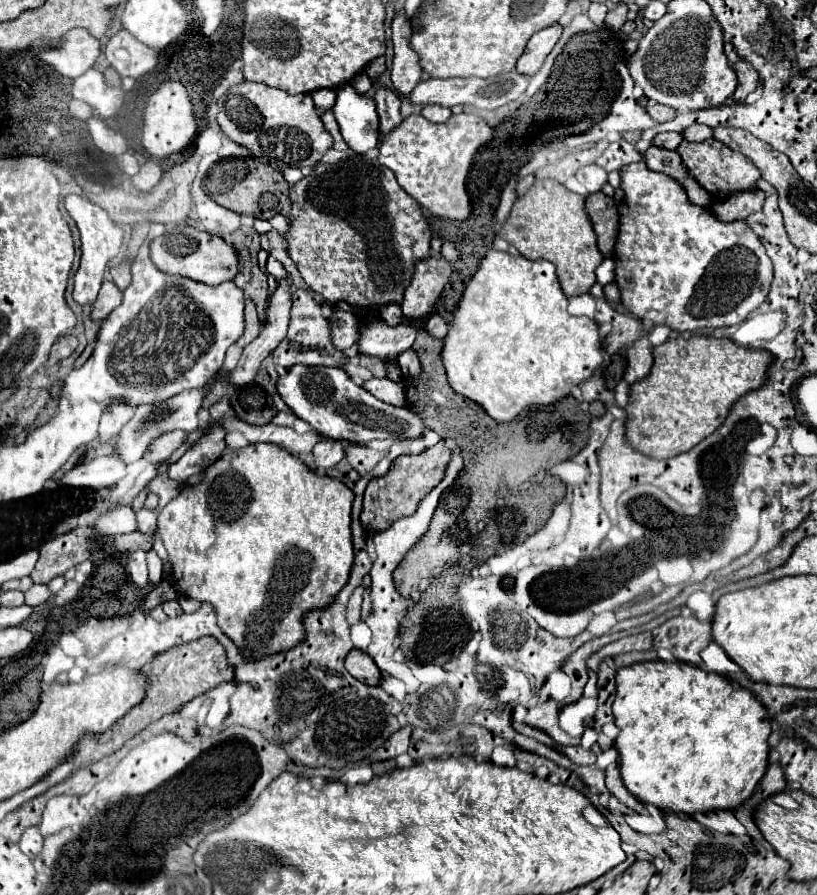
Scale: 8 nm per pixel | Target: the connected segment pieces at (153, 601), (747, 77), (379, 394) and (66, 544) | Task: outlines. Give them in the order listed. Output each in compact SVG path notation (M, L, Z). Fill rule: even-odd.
M163 579L147 597L145 597L145 609L155 609L157 605L161 605L163 601L171 601L171 599L177 599L177 589L173 587L171 581Z
M739 57L739 61L733 65L733 71L737 75L737 89L733 93L733 99L739 101L739 103L743 103L745 97L757 89L757 85L759 85L759 73L743 57Z
M389 377L371 379L371 381L363 383L363 389L367 389L373 397L377 397L379 401L383 401L387 405L405 407L405 389L403 389L403 385L391 381Z
M77 527L71 533L47 541L39 549L37 565L31 571L33 583L49 583L53 577L85 561L89 557L89 537L95 537L91 527Z

